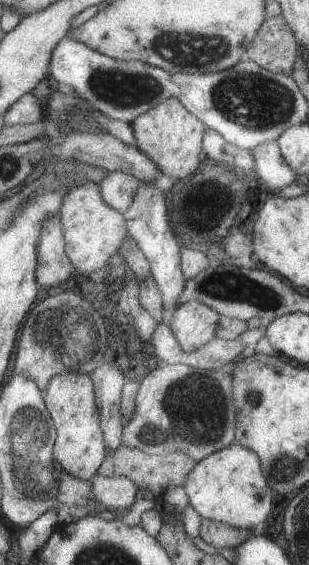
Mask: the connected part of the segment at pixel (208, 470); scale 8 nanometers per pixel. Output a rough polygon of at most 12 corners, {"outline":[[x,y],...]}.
{"outline":[[236,442],[199,460],[201,519],[259,528],[272,508],[259,456]]}

